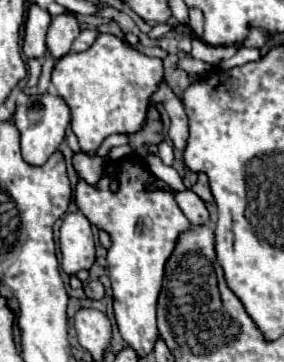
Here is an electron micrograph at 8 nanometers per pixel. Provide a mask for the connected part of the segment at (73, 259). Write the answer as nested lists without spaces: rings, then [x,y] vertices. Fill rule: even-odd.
[[[82,212],[64,216],[60,226],[60,252],[64,272],[86,270],[94,264],[94,234],[88,218]]]

